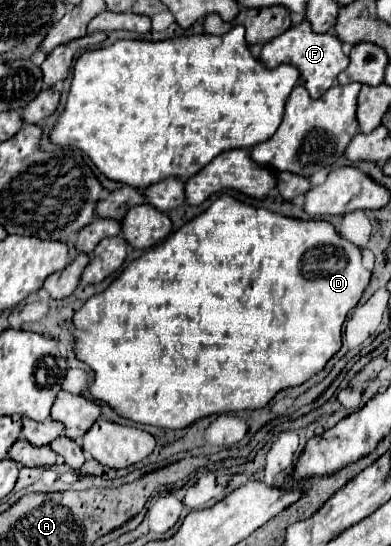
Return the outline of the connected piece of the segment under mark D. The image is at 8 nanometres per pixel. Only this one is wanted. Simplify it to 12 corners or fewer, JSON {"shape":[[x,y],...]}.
{"shape":[[229,194],[73,316],[165,430],[323,370],[371,272]]}

